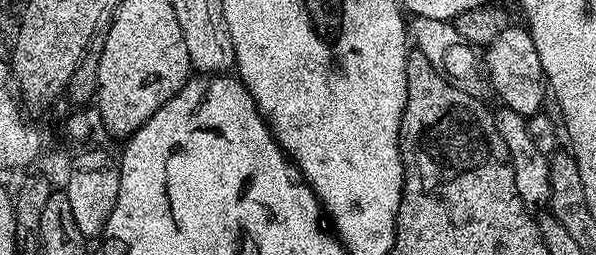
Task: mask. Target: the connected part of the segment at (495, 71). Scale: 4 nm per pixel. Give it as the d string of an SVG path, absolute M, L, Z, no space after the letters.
M522 25L519 26L511 26L508 30L507 27L500 29L499 35L486 47L485 73L492 91L503 97L504 104L515 113L512 115L530 116L544 109L543 97L548 97L549 87L541 68L541 56L537 56L537 48L531 39L531 32Z

